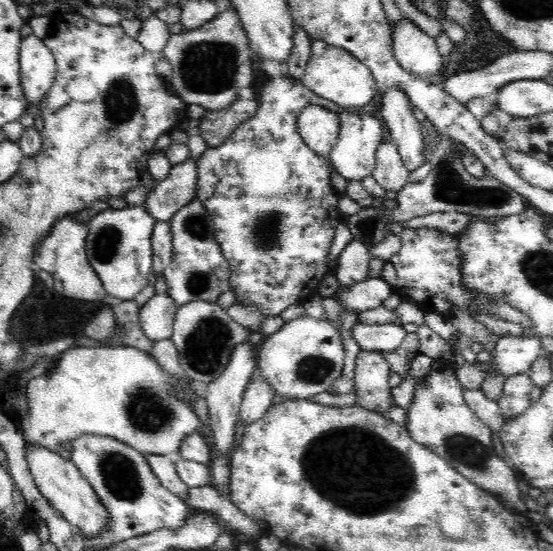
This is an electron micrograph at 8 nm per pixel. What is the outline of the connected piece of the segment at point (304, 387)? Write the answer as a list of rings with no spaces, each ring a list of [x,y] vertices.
[[[307,315],[285,323],[278,332],[266,337],[256,351],[257,368],[260,369],[260,375],[272,386],[275,398],[286,396],[287,401],[312,400],[318,394],[327,392],[342,376],[342,370],[344,370],[344,344],[337,326],[324,320],[315,320]]]

